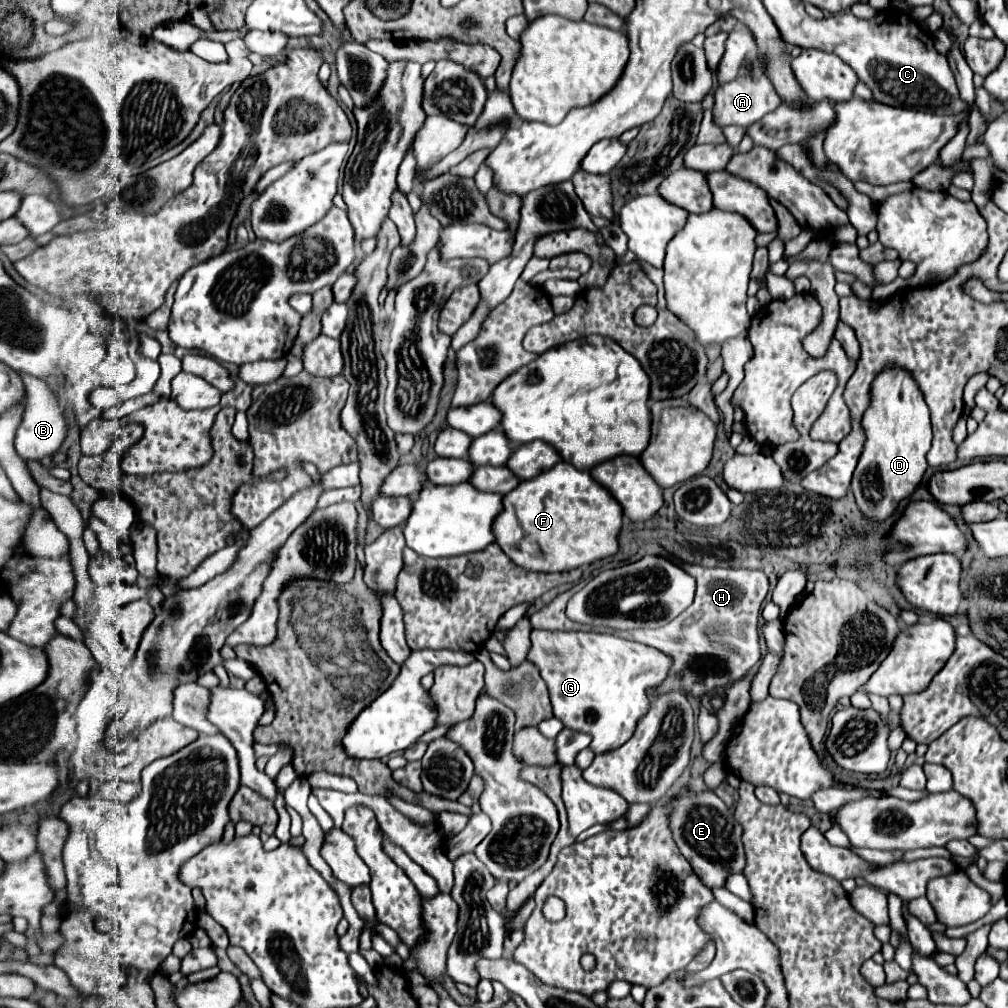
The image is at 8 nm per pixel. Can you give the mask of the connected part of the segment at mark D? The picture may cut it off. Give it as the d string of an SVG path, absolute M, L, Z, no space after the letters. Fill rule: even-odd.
M888 365L878 373L870 385L870 405L864 411L862 429L866 433L866 441L850 489L860 511L868 519L880 521L894 513L900 499L912 495L928 467L926 453L932 441L930 411L914 375L908 369ZM866 493L880 493L880 499L868 499Z

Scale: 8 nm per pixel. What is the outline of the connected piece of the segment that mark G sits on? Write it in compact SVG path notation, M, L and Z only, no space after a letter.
M534 629L530 633L530 643L532 647L528 651L528 659L538 667L542 679L548 685L554 717L558 717L566 729L590 733L594 737L594 748L590 749L595 755L616 749L632 737L638 719L650 709L646 687L660 683L670 667L670 659L664 653L658 653L656 649L650 649L642 643L632 643L606 633Z

